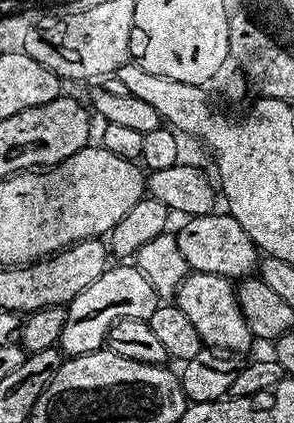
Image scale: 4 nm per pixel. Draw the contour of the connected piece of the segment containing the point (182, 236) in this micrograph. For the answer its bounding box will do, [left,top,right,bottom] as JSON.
[175,212,259,280]

